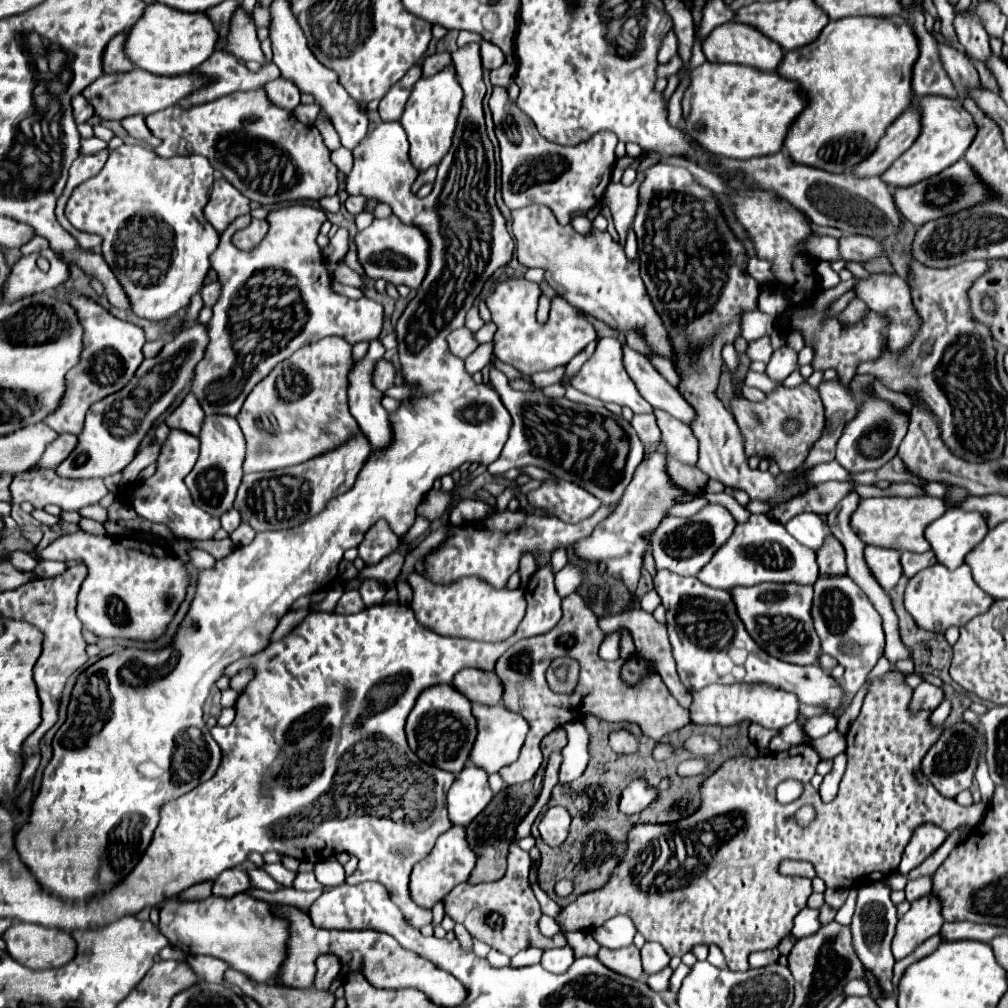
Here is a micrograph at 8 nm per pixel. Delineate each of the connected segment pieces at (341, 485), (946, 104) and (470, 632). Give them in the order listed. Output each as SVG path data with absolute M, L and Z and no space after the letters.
M357 432L339 448L315 456L309 462L273 472L245 474L235 498L235 510L241 514L241 522L249 524L257 532L293 528L321 512L333 496L347 492L355 484L357 474L363 468L369 454L369 440L361 432Z
M923 96L917 100L917 106L921 108L921 136L915 140L915 144L909 148L909 152L901 154L891 168L881 176L885 184L891 188L897 186L913 186L925 178L937 176L941 170L955 164L959 158L963 158L965 150L971 146L977 124L973 122L973 116L963 108L963 102L957 98L945 98L945 96Z
M411 572L405 578L405 582L409 582L413 590L411 608L417 620L425 628L431 628L433 632L441 636L459 636L459 638L471 638L471 640L481 640L481 642L501 642L517 630L521 618L525 616L523 590L491 588L479 576L461 578L455 584L443 586L443 584L425 580L417 572Z

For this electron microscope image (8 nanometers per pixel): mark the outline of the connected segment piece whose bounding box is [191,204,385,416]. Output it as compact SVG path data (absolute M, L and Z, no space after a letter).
M293 204L279 210L273 210L267 214L269 232L265 238L249 252L243 252L233 246L231 236L249 226L251 216L239 216L229 228L221 234L221 242L215 250L215 256L211 256L211 266L219 274L219 282L223 284L221 298L213 306L213 318L209 322L209 352L205 354L205 360L197 366L197 380L193 380L191 392L199 400L203 412L207 416L211 414L225 414L225 416L237 416L245 398L255 388L257 382L261 382L279 362L287 360L293 352L299 348L317 342L325 336L341 336L349 344L357 342L371 342L379 338L383 328L383 306L359 298L349 300L345 296L335 294L329 284L331 276L325 268L325 260L321 256L321 248L317 246L315 238L319 234L321 224L327 220L325 210L309 204Z

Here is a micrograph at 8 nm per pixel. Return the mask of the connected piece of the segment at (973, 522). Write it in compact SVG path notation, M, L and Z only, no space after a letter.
M949 508L939 520L927 526L925 538L931 544L937 560L949 570L959 568L965 556L985 538L985 518L979 512Z

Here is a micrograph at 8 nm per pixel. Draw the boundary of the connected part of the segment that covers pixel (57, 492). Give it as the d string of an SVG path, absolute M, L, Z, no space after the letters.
M35 468L29 472L23 472L13 478L11 484L11 496L15 504L31 502L33 508L43 508L47 504L57 504L61 510L79 510L89 504L97 504L107 494L107 488L103 480L69 480L55 474L51 468Z

